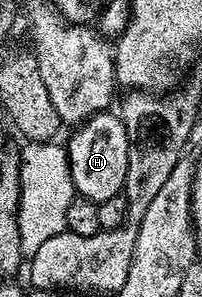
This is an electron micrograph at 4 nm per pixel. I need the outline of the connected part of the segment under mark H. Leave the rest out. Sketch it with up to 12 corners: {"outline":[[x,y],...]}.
{"outline":[[95,114],[66,142],[77,195],[97,204],[123,191],[128,130]]}

